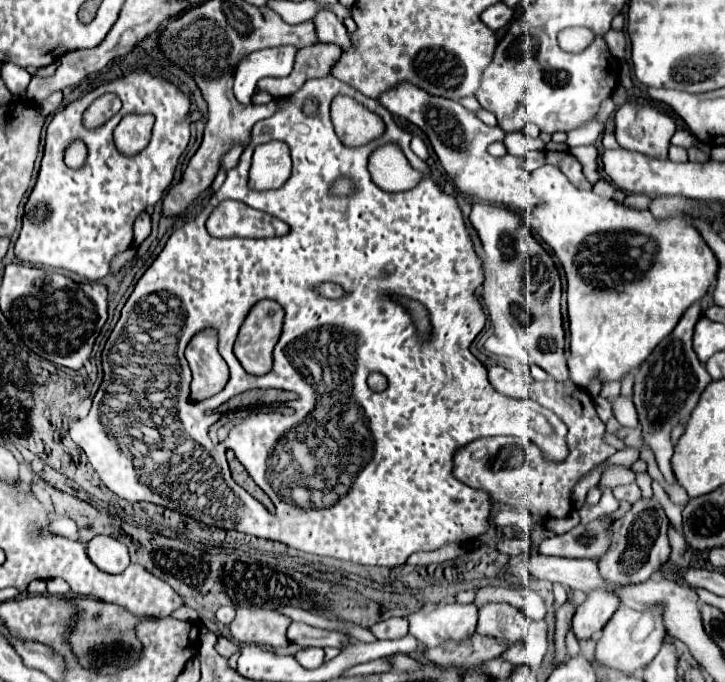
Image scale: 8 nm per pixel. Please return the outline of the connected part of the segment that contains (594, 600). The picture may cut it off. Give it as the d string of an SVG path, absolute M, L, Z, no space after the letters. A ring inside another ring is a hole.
M596 587L590 589L586 601L576 609L572 617L572 629L578 639L590 639L602 631L608 619L618 609L620 599L614 595L612 589Z

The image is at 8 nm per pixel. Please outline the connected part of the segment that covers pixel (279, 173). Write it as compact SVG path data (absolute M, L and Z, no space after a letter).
M272 141L254 147L254 161L250 169L250 187L258 191L282 187L292 169L290 149L286 143Z

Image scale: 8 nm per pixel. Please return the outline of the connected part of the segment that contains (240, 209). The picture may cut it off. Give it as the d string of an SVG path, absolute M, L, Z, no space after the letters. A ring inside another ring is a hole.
M222 201L208 217L206 227L214 237L274 237L290 231L278 217L252 209L240 201Z

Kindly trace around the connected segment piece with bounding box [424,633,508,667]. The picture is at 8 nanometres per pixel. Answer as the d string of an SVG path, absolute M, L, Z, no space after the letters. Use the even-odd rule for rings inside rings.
M470 635L472 639L466 639L462 643L442 643L434 649L428 649L424 657L428 657L434 663L442 663L442 665L478 665L484 663L492 657L498 657L500 653L504 653L508 647L506 643L498 643L496 639L490 639L486 635Z

